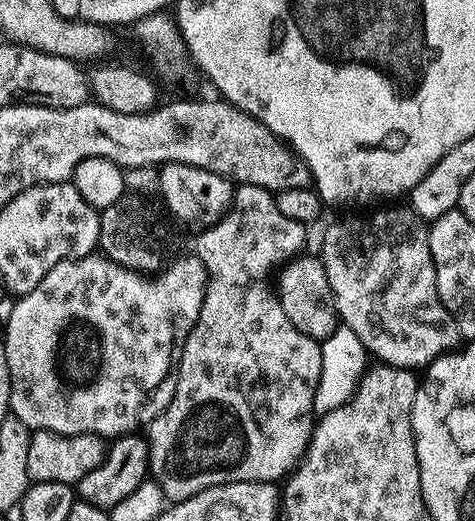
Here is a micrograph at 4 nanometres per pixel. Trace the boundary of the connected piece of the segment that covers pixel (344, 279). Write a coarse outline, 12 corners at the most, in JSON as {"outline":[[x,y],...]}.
{"outline":[[413,209],[329,222],[339,322],[384,365],[459,344]]}

